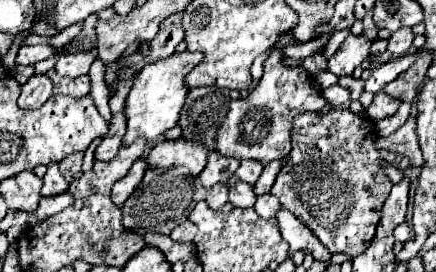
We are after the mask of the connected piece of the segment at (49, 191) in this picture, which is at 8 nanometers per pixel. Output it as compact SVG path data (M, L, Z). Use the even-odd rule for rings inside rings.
M58 162L48 164L48 172L44 176L44 186L42 186L42 196L62 194L66 190L68 190L68 182L64 180L64 176L58 170Z

